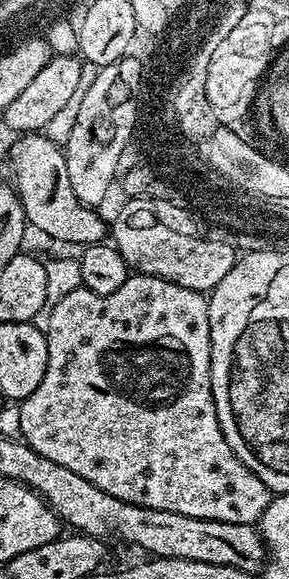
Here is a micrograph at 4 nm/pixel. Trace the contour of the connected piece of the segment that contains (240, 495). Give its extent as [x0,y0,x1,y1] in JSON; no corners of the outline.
[16,274,272,525]

